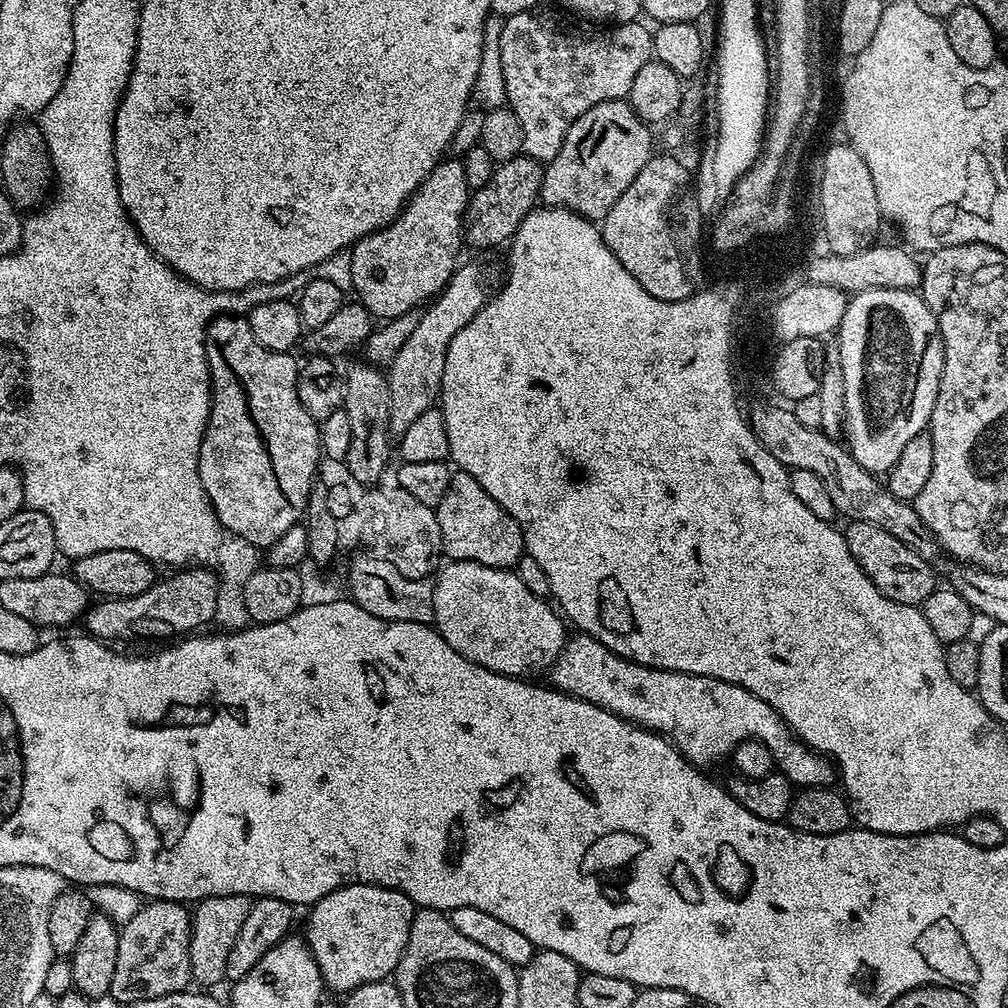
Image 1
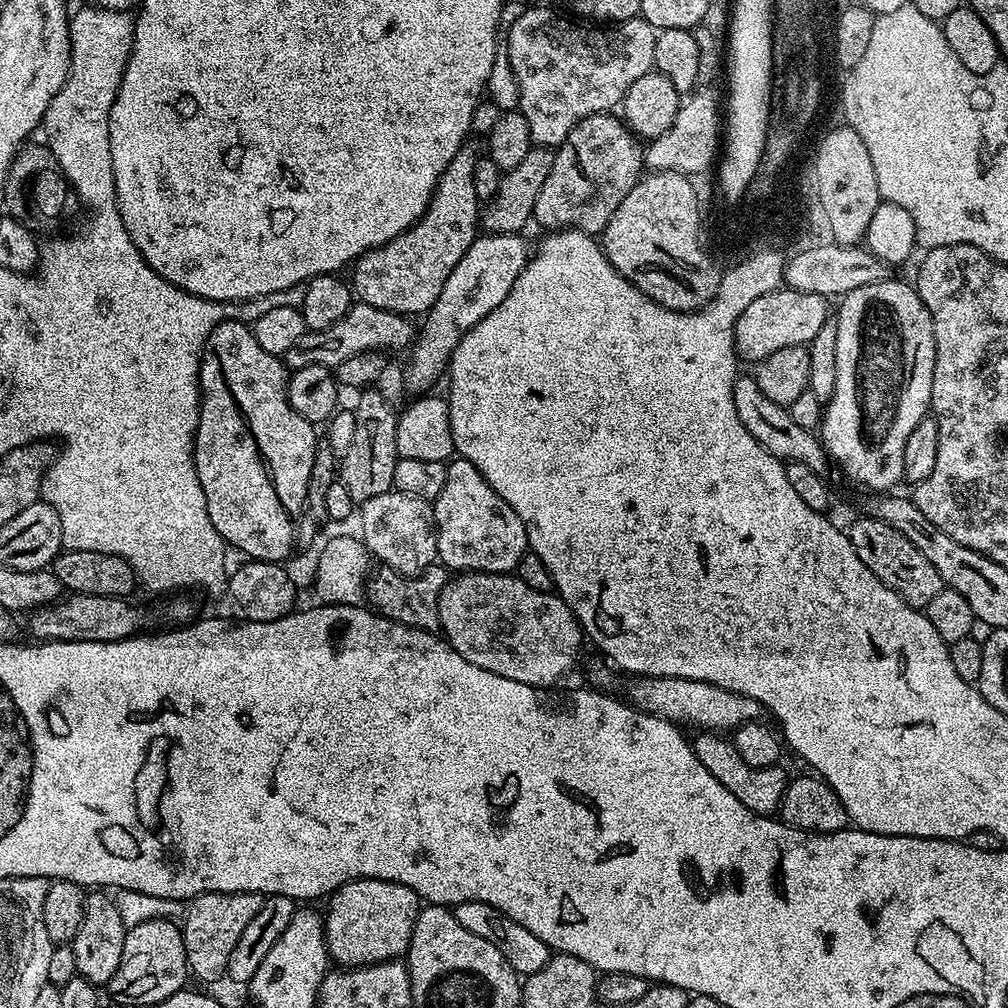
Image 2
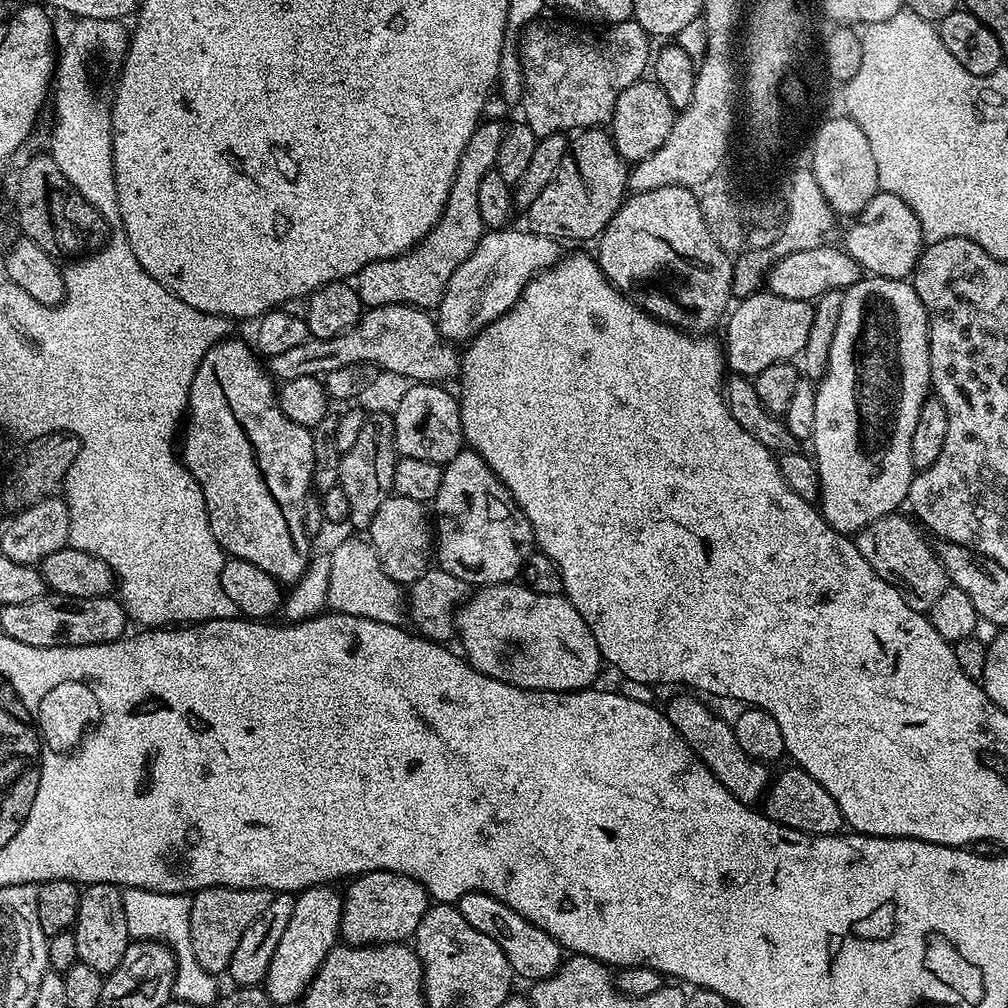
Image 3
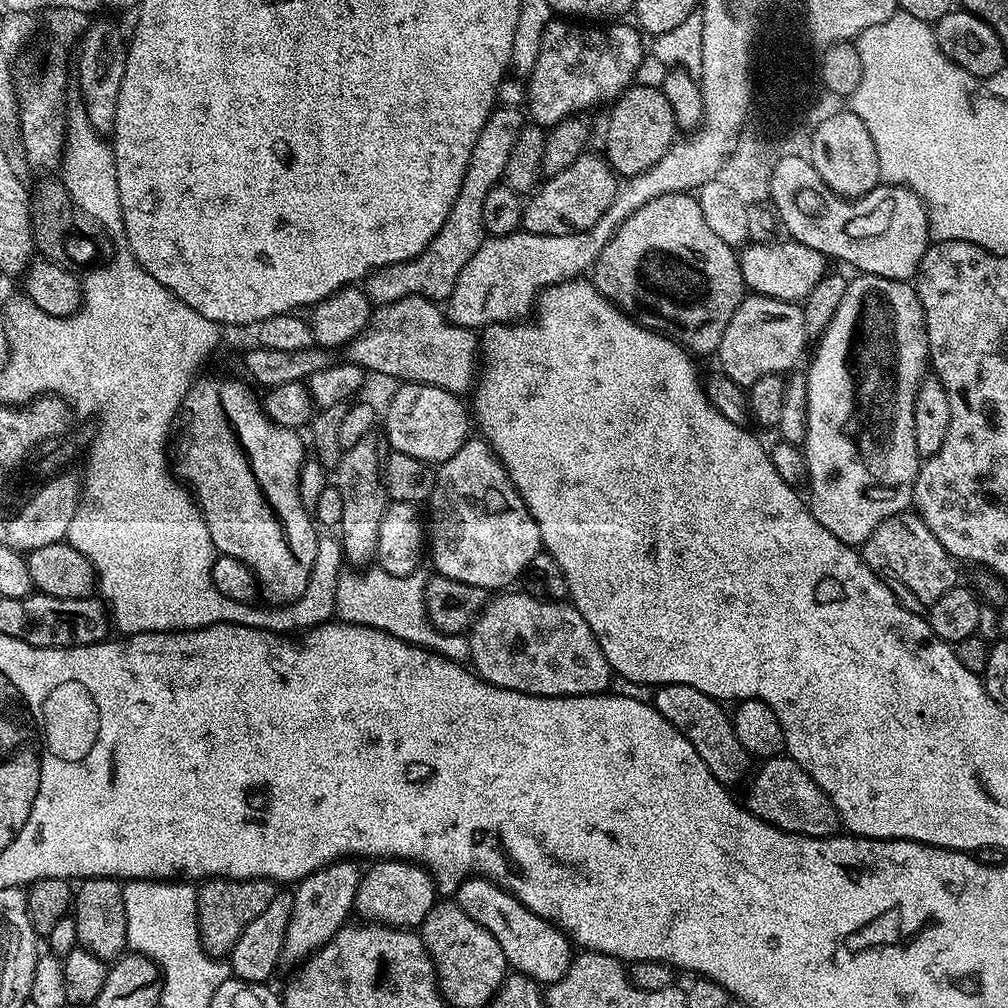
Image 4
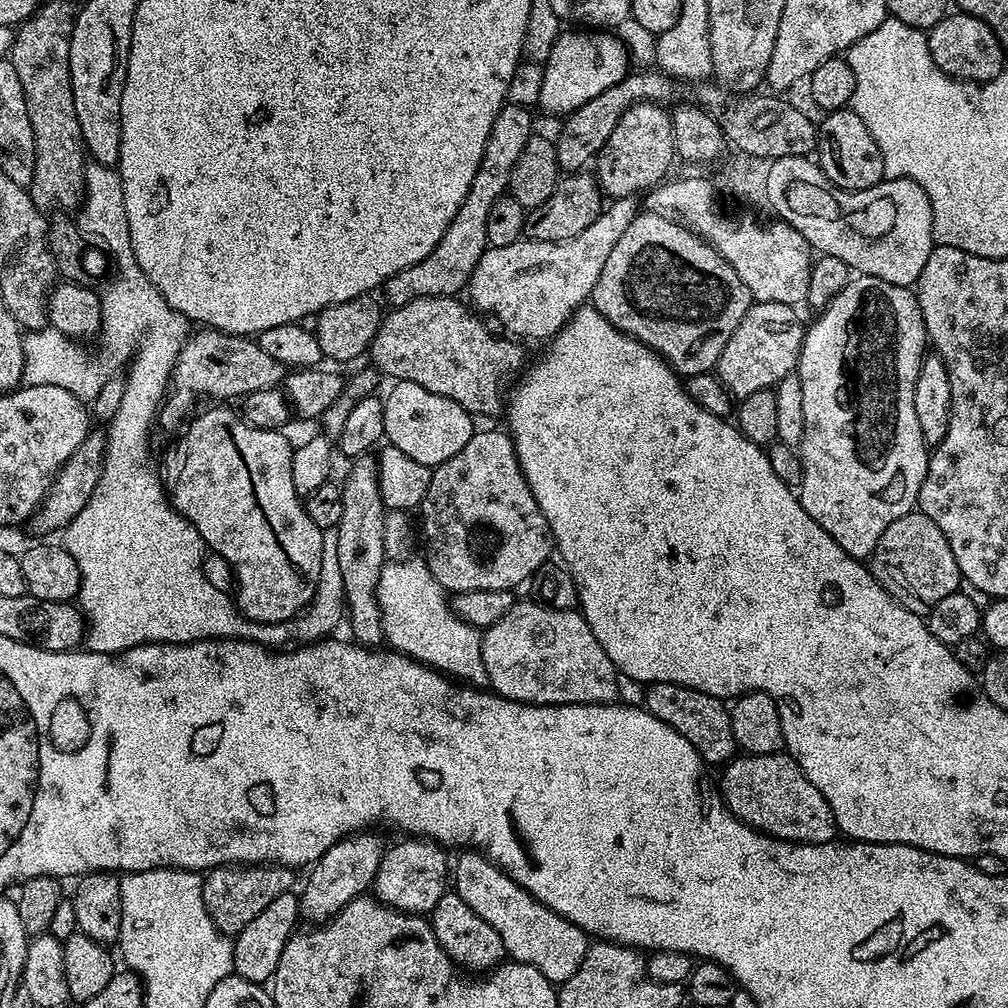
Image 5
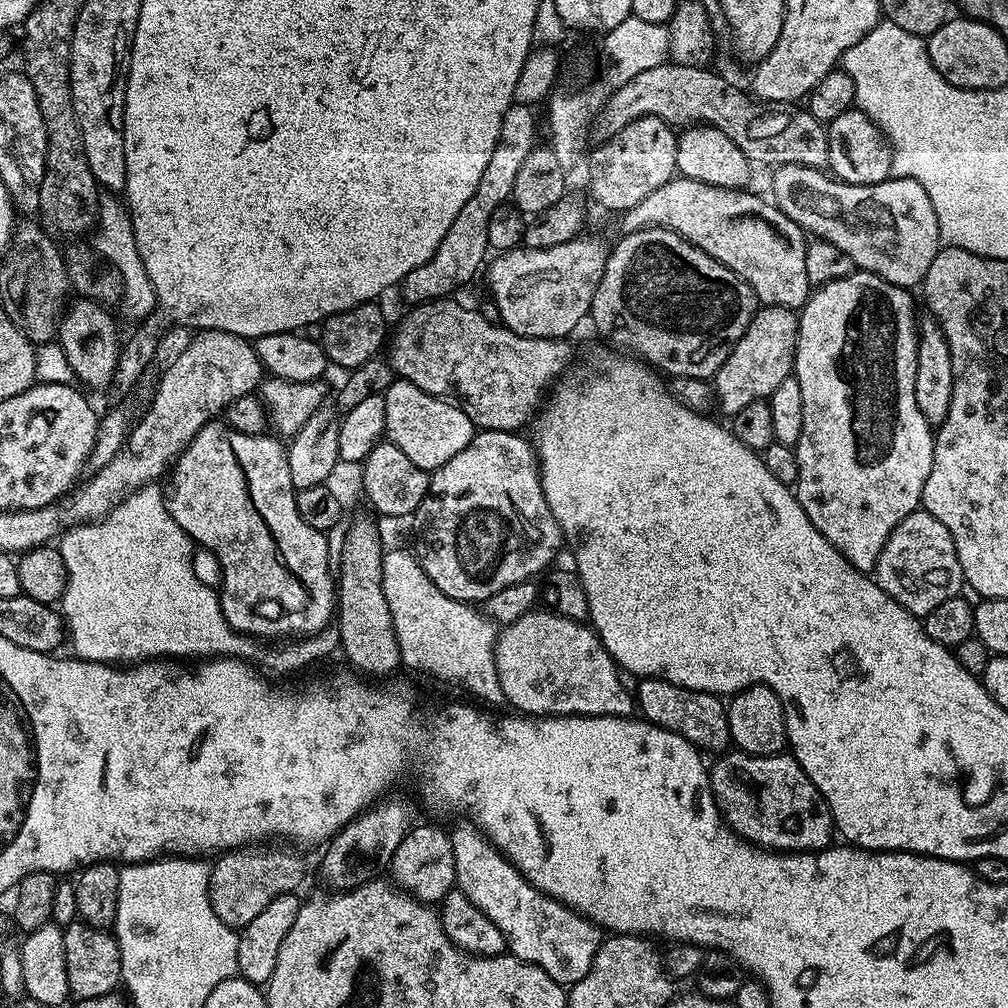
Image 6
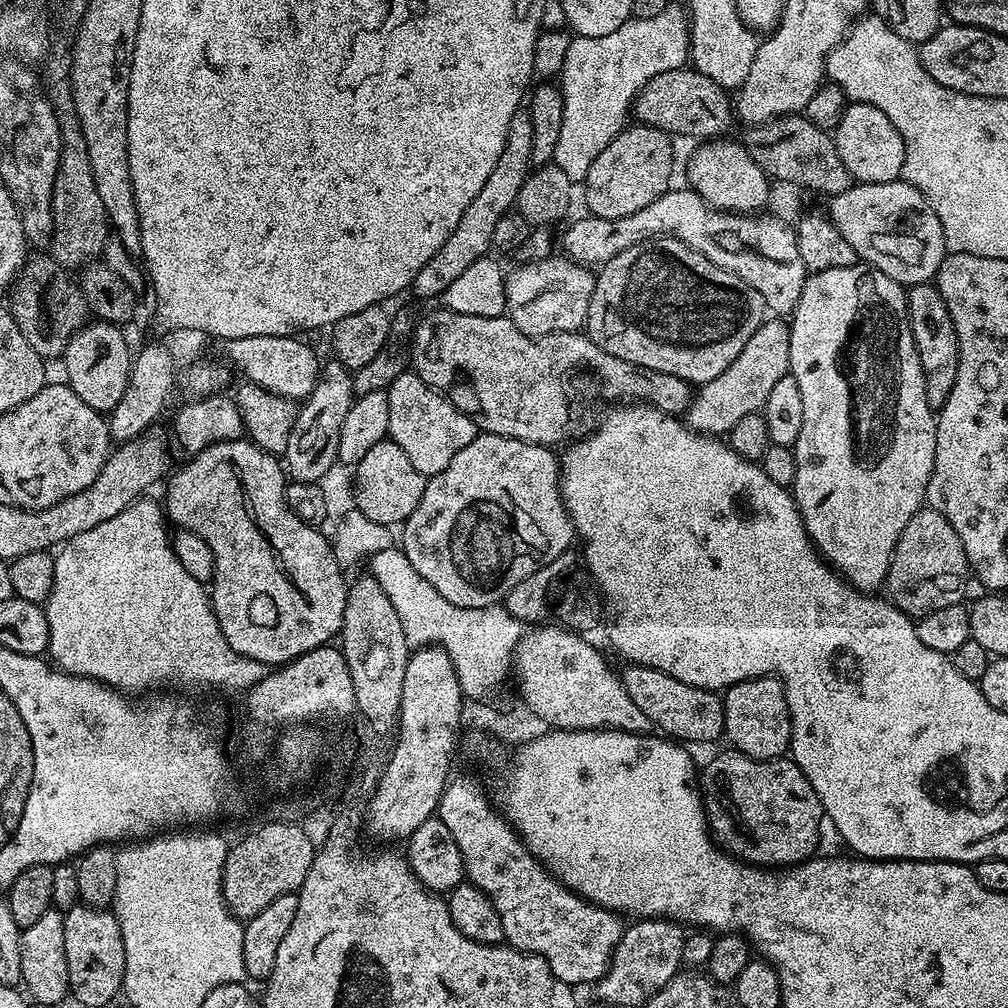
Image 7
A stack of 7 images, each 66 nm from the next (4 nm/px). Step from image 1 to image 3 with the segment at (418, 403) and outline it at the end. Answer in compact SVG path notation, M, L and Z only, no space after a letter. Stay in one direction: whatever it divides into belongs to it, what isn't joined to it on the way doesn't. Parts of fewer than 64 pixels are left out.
M512 226L485 231L474 246L474 254L454 270L448 288L434 312L436 329L445 341L467 342L477 336L490 322L506 314L518 302L524 288L535 276L553 268L561 259L561 241L551 240L536 232L515 232Z

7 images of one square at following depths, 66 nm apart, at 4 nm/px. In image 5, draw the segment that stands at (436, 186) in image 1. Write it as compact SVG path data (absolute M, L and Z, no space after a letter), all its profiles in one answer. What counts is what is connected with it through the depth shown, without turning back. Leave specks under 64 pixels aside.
M505 103L498 118L494 118L494 126L490 130L482 162L478 166L478 174L474 174L474 182L470 182L470 194L466 194L466 202L462 202L446 234L442 234L442 242L438 242L435 250L426 254L422 262L394 274L383 285L383 299L388 299L392 308L406 306L406 302L414 302L414 298L456 296L467 289L474 266L478 266L478 258L482 258L484 249L488 247L486 217L490 215L490 206L494 206L496 199L509 191L511 170L525 149L527 140L534 133L530 113L532 112L527 107Z

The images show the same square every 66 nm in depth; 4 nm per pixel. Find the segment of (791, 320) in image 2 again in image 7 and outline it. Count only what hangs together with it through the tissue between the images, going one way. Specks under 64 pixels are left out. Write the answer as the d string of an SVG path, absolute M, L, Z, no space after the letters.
M768 318L754 330L750 342L742 346L742 354L718 374L710 382L699 385L693 395L692 404L686 413L686 423L695 432L706 436L723 437L734 425L746 418L746 414L754 414L763 409L766 397L783 376L789 375L790 362L790 327L783 319Z

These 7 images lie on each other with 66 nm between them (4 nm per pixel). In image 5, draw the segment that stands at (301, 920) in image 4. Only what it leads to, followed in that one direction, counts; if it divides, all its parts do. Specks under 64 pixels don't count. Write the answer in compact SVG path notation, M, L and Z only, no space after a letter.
M365 830L357 832L355 836L348 836L346 839L338 841L334 846L330 846L330 850L326 850L326 854L322 854L320 860L307 869L308 881L305 882L304 889L299 889L298 892L300 915L305 921L307 919L312 920L308 922L327 922L331 920L357 896L367 893L375 885L378 866L382 862L386 851L386 844L383 844L375 836L376 834L375 831Z

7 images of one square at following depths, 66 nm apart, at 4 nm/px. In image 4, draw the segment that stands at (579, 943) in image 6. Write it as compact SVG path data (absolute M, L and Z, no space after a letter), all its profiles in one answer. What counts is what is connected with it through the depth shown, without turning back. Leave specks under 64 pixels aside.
M473 874L457 886L454 899L459 908L466 910L466 914L470 914L470 918L482 926L482 930L494 934L494 942L502 946L509 969L529 976L541 986L558 982L558 978L566 974L574 955L572 941L550 921L518 902L518 898L511 896L505 888L499 888L493 880L487 880L484 876Z

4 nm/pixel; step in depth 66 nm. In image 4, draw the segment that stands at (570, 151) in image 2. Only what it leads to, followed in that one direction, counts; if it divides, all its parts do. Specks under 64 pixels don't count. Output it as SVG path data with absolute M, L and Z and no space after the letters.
M585 151L566 170L545 179L538 190L531 193L524 205L523 231L547 236L561 236L571 232L586 232L614 202L618 191L618 177L603 155Z

